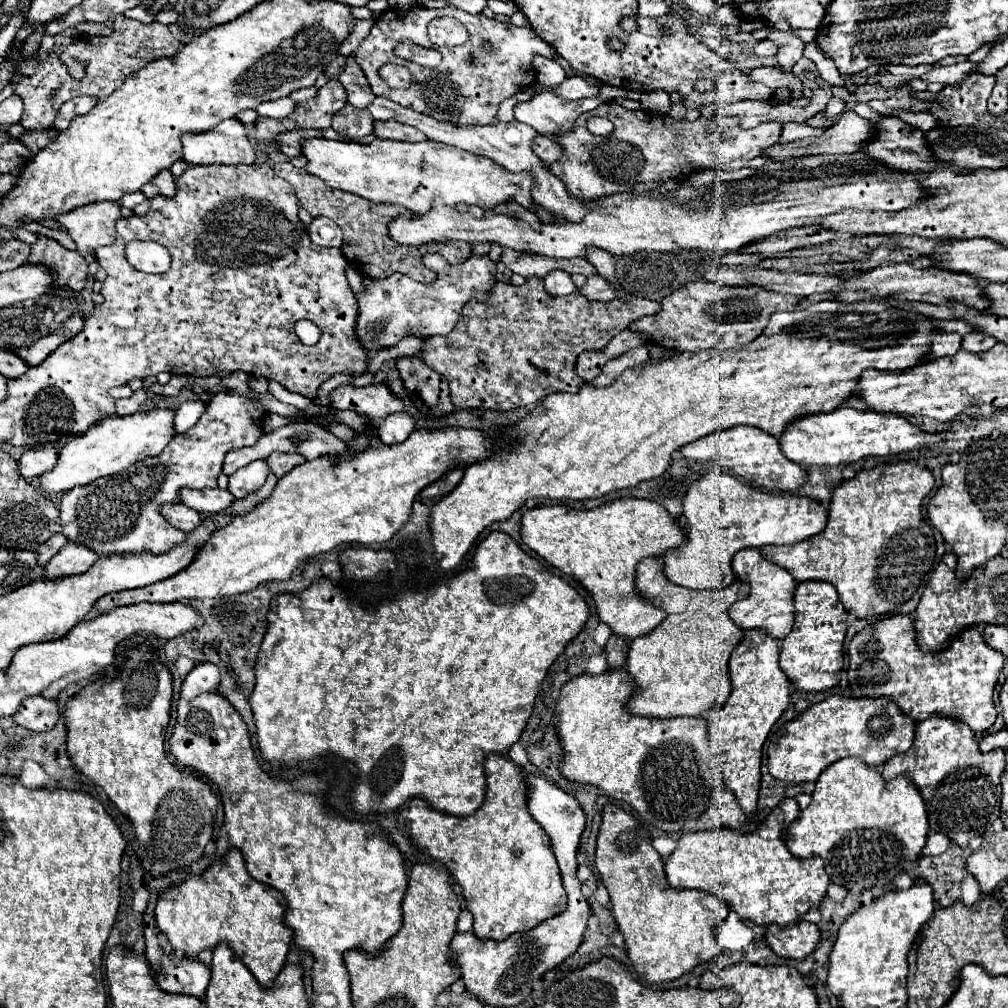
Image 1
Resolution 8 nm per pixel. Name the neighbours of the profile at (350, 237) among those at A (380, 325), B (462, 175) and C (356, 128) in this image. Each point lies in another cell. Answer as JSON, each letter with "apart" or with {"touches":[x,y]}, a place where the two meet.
{"A":{"touches":[424,266]},"B":{"touches":[356,194]},"C":"apart"}

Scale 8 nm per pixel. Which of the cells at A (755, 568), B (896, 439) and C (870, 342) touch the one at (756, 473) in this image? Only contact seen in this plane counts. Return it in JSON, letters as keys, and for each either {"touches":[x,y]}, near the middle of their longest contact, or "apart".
{"A":"apart","B":{"touches":[786,456]},"C":{"touches":[729,427]}}

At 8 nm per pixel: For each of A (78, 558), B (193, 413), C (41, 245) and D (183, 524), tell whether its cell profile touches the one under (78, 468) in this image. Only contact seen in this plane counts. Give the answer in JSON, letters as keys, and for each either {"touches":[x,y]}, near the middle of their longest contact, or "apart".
{"A":"apart","B":{"touches":[172,423]},"C":"apart","D":"apart"}

